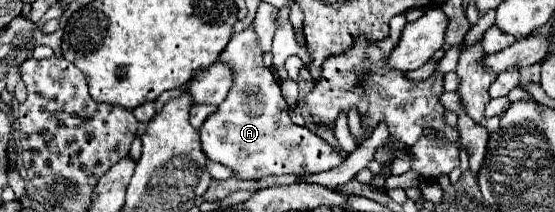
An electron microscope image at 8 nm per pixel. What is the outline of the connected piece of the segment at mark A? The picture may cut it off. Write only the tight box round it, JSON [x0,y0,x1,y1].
[200,27,346,181]

